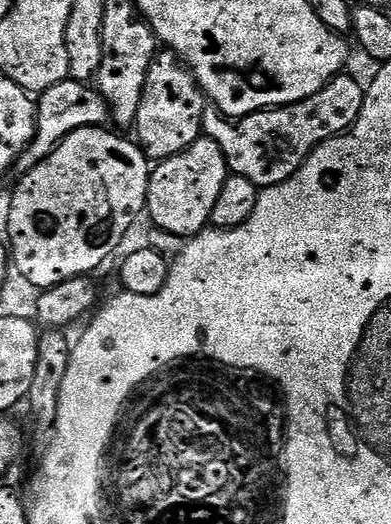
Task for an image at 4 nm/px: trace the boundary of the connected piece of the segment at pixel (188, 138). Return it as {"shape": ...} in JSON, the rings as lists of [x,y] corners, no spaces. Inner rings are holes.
{"shape":[[[170,49],[158,50],[143,85],[135,124],[135,139],[145,152],[145,158],[160,161],[175,157],[175,153],[183,153],[183,149],[190,147],[196,139],[202,138],[201,122],[206,106],[204,91],[180,56]]]}

